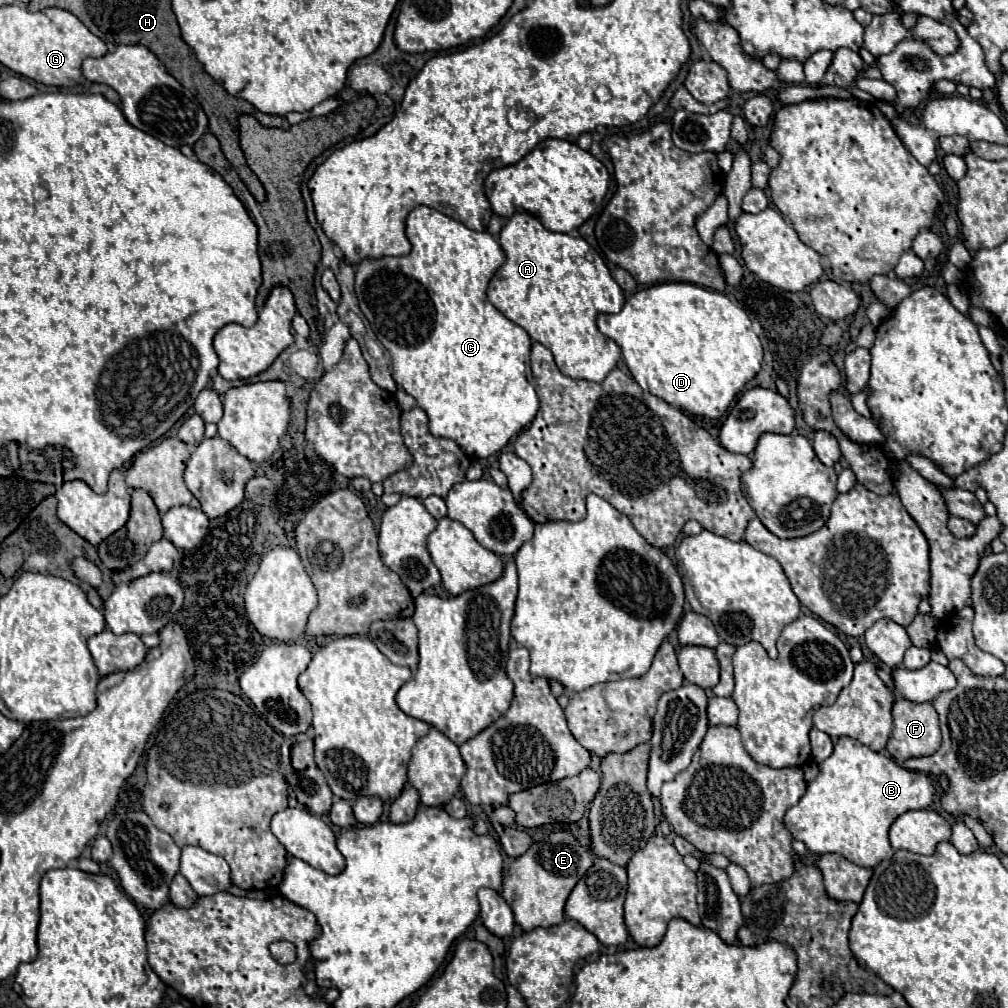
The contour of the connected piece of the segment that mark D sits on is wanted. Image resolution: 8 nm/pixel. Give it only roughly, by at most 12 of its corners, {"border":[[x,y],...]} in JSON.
{"border":[[690,282],[598,330],[644,392],[720,418],[760,372],[748,314]]}

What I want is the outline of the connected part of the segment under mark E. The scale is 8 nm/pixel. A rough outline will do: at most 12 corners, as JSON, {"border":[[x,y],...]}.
{"border":[[560,830],[502,884],[522,930],[556,926],[592,850]]}

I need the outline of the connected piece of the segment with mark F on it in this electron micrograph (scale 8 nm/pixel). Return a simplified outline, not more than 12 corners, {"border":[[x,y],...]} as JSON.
{"border":[[894,702],[886,752],[898,764],[940,746],[932,702]]}

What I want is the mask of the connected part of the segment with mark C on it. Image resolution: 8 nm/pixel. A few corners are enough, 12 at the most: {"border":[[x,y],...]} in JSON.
{"border":[[428,206],[356,296],[430,434],[488,458],[538,412],[488,232]]}

